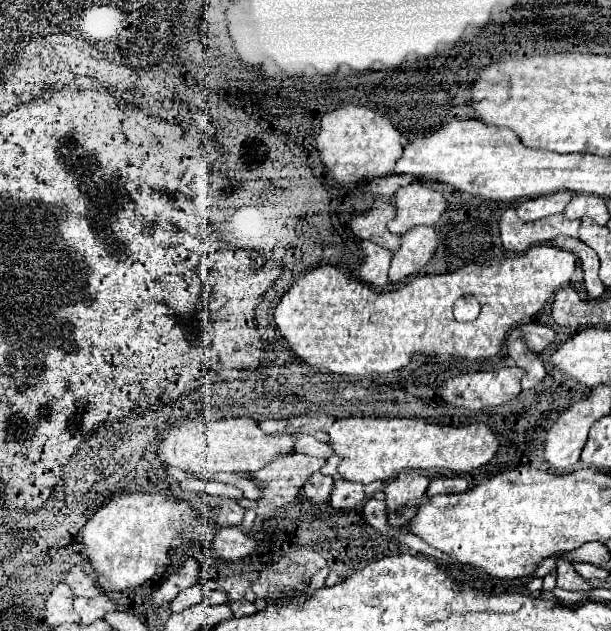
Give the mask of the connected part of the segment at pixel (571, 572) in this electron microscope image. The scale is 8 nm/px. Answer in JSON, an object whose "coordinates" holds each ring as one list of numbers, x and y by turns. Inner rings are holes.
{"coordinates":[[561,556,555,558,557,562,557,586,565,588,565,590,589,590,591,586,575,572,573,564,563,560]]}

